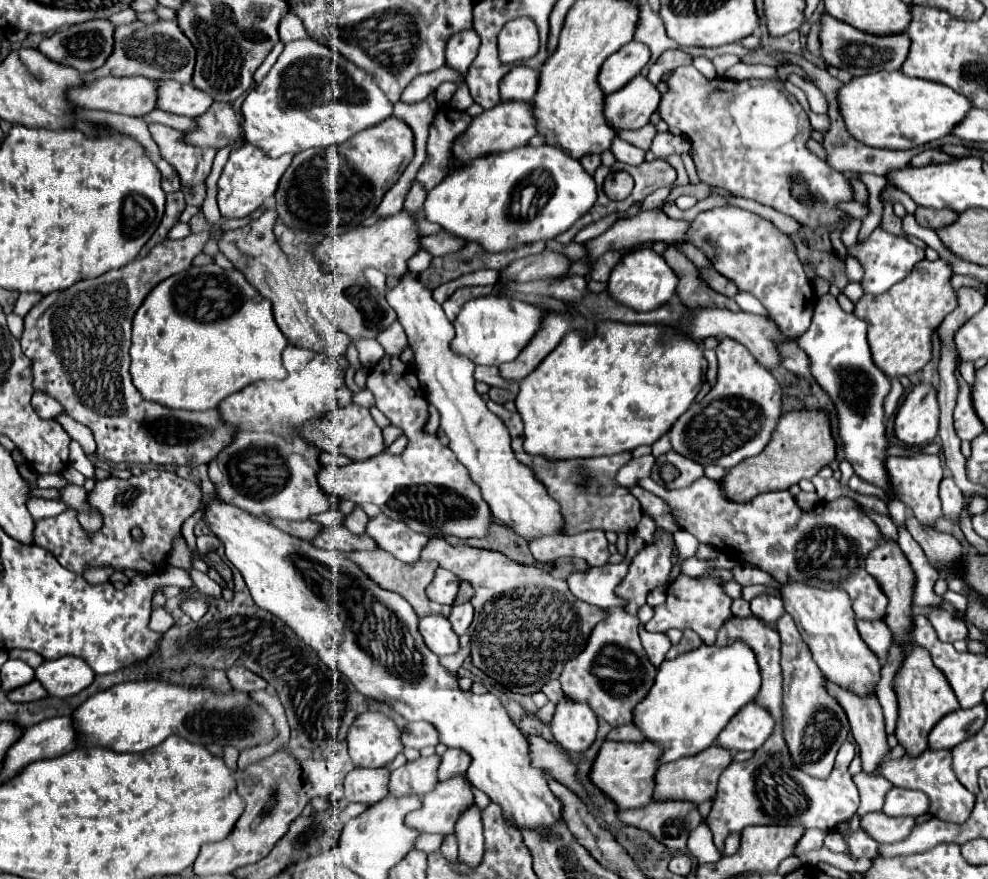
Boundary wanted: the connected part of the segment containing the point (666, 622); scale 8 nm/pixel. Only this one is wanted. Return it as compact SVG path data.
M679 575L671 585L669 585L669 601L659 605L655 611L655 617L645 625L649 631L661 631L665 633L667 629L693 629L701 635L701 639L707 645L715 643L715 637L719 629L733 617L731 613L731 603L733 599L723 591L723 579L719 577L689 577L689 575Z

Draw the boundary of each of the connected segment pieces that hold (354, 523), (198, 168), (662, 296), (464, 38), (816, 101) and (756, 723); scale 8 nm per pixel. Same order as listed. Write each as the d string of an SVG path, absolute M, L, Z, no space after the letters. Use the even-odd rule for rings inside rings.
M355 507L355 511L345 517L345 527L347 527L349 531L353 531L355 535L363 535L367 523L369 523L369 517L363 513L361 507Z
M149 123L151 137L161 149L163 159L175 167L175 171L181 177L181 185L185 189L193 189L195 185L205 183L205 179L211 173L213 149L199 149L199 147L189 147L177 139L181 139L181 131L175 131L171 127L159 125L159 123Z
M639 247L629 251L621 263L613 269L609 281L607 281L607 293L621 305L631 307L635 311L653 311L667 303L675 295L677 287L677 275L673 269L665 263L661 255L657 255L651 247Z
M473 27L467 29L467 31L455 33L447 43L447 53L445 53L447 61L445 61L445 65L449 65L449 67L461 71L463 75L467 75L469 63L477 55L479 43L481 43L481 37L477 35L477 31Z
M791 74L788 77L794 85L800 87L806 94L810 108L817 114L825 114L827 112L828 103L824 95L815 86L805 82L796 74Z
M749 703L721 731L717 745L727 751L757 751L771 735L773 725L773 717L765 709Z

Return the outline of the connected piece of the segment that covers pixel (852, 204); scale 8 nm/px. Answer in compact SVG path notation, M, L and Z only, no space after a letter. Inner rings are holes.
M856 201L843 202L839 204L839 207L852 218L859 218L863 220L870 212L869 205Z

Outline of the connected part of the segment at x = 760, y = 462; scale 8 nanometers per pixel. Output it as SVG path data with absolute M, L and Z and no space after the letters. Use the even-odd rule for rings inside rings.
M825 409L789 411L779 419L773 443L769 443L769 447L765 447L761 455L745 459L737 467L729 469L727 475L721 479L721 483L725 487L725 495L741 503L767 491L789 489L801 479L811 479L813 475L817 475L821 467L829 465L835 459L835 455L837 455L837 441L831 431L829 413Z

